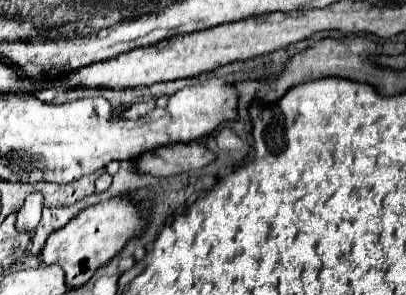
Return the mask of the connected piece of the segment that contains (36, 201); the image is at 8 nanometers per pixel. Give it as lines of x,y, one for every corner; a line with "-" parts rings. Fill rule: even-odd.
34,192
26,198
22,210
18,212
18,218
16,218
16,230
18,232
26,232
26,234
32,234
34,228
38,226
40,222
40,212
42,212
42,194

